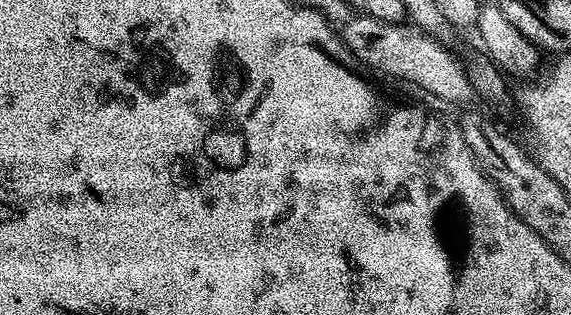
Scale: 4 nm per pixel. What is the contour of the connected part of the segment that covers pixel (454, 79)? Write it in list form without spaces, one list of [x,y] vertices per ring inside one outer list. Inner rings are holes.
[[[351,16],[341,23],[340,38],[366,66],[390,78],[407,78],[414,86],[427,90],[442,102],[466,102],[475,97],[467,67],[450,51],[449,45],[437,42],[413,24],[382,22],[369,16]]]

